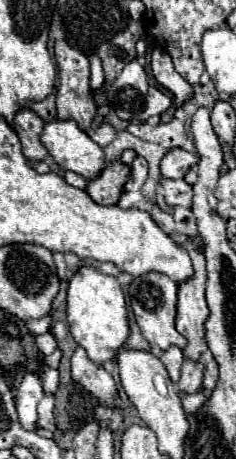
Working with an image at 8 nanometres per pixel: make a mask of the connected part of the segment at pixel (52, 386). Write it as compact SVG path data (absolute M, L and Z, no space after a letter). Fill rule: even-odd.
M42 361L39 363L39 369L42 371L44 391L46 393L54 393L58 389L58 383L60 383L58 369L46 367Z

